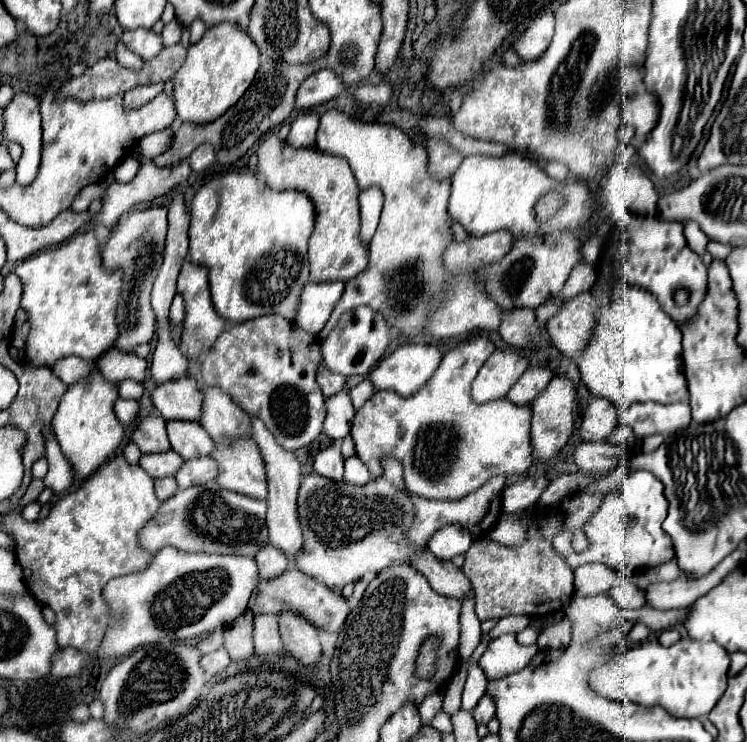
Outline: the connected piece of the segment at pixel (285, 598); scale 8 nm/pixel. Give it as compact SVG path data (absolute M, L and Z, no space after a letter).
M292 565L282 575L260 581L248 601L248 609L252 613L282 613L282 609L292 609L292 611L298 611L302 617L306 617L312 625L330 633L338 631L350 613L350 605L340 593L326 589L326 585L322 585L320 581L314 581L312 577L302 575Z

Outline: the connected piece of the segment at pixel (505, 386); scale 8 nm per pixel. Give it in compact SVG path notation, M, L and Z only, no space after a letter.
M494 351L472 383L472 399L476 403L502 399L522 377L528 365L528 359L518 351Z

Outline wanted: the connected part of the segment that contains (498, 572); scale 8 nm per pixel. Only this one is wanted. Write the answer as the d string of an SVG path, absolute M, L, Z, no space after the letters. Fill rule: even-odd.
M574 493L564 497L560 507L550 511L546 519L542 513L534 513L528 523L528 541L520 547L504 547L488 537L478 539L470 551L466 553L466 561L462 565L462 573L470 579L472 589L476 593L476 615L480 621L486 619L502 619L508 615L546 615L556 613L562 605L570 603L574 593L574 577L572 569L564 555L560 555L552 547L552 539L558 531L568 525L568 529L576 531L576 537L582 537L584 523L598 511L602 503L602 495L580 495ZM564 517L564 519L556 519Z

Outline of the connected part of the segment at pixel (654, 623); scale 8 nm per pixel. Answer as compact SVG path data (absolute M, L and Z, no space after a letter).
M644 607L644 609L636 609L636 611L622 611L620 617L622 619L628 619L628 621L634 621L634 623L642 623L646 625L648 629L652 631L660 631L664 627L670 627L670 625L676 625L684 619L686 615L686 609L670 609L670 611L658 611L658 609L650 609L650 607Z

